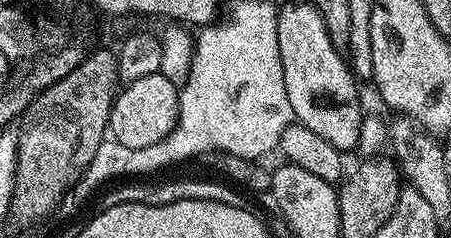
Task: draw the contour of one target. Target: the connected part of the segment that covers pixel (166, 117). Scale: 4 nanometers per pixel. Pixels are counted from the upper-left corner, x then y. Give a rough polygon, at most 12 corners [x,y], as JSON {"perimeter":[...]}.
{"perimeter":[[161,72],[129,82],[109,136],[152,147],[178,126],[179,86]]}

